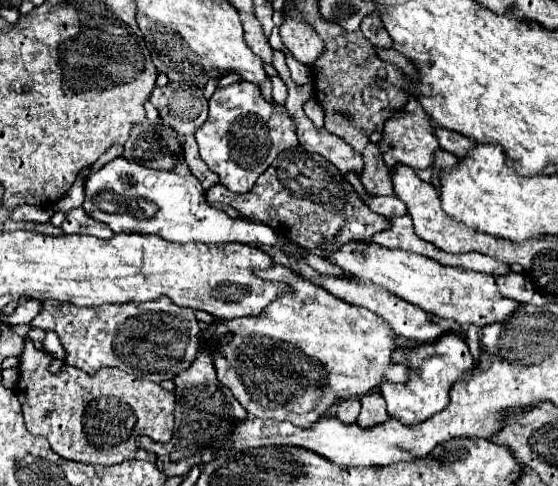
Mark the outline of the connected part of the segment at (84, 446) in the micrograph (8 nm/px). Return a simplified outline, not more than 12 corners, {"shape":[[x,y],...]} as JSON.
{"shape":[[25,339],[27,431],[69,461],[157,461],[173,393],[117,367],[87,375]]}

